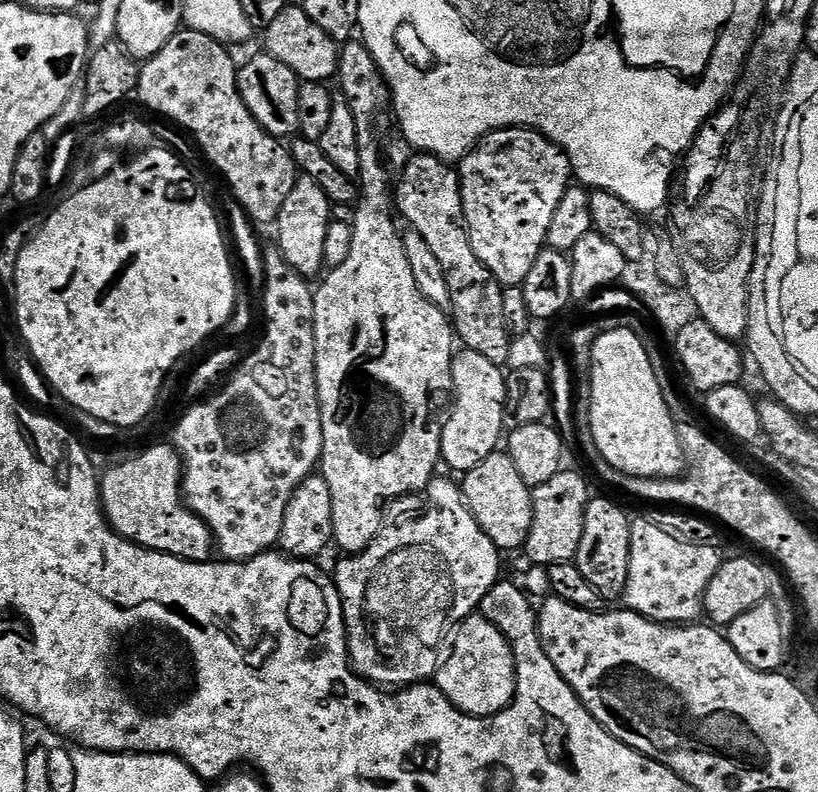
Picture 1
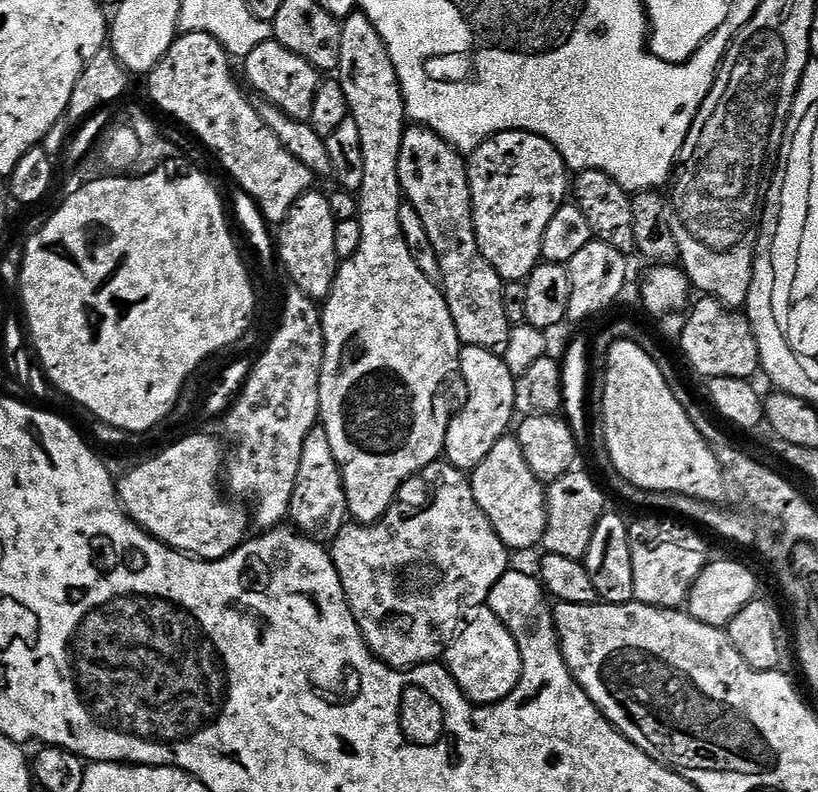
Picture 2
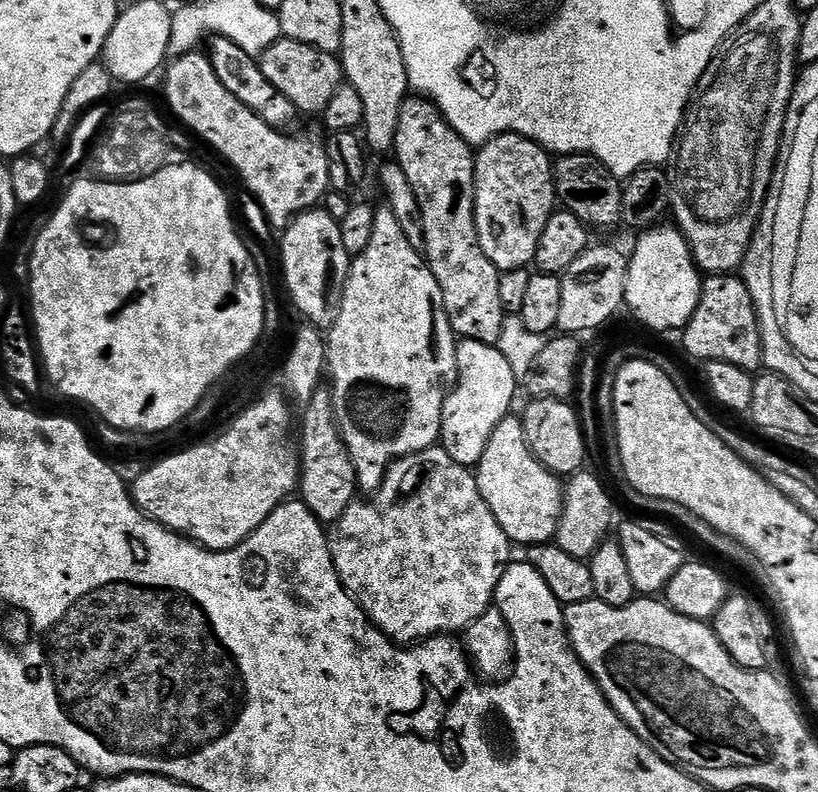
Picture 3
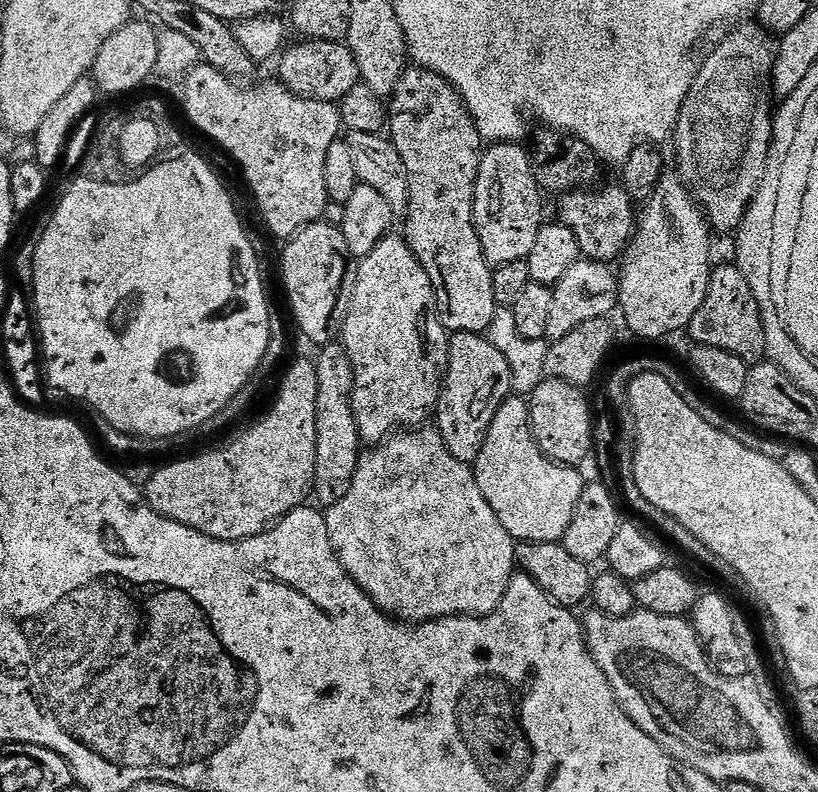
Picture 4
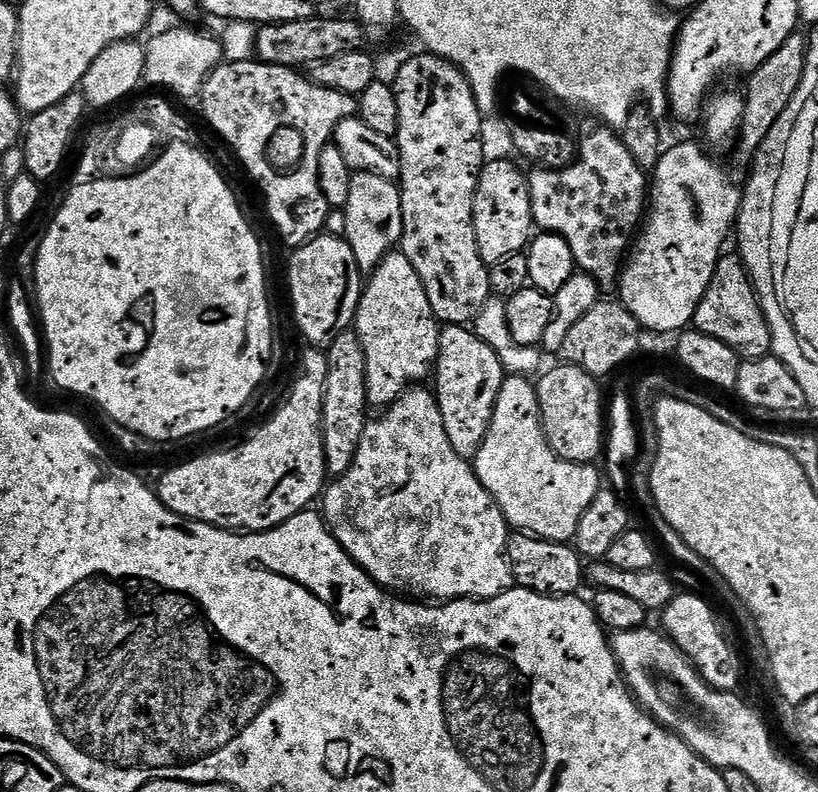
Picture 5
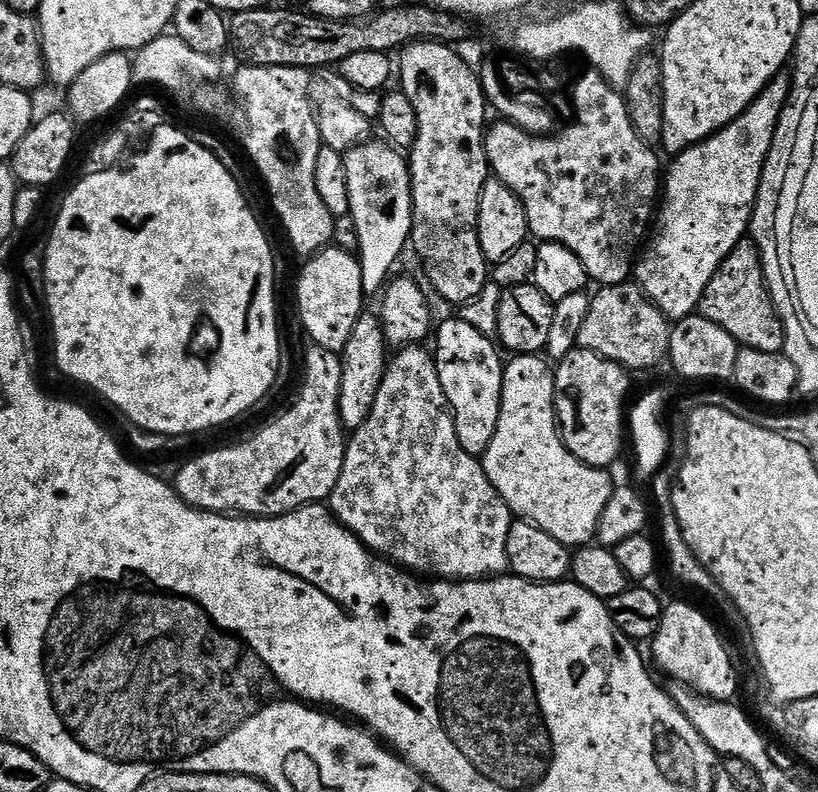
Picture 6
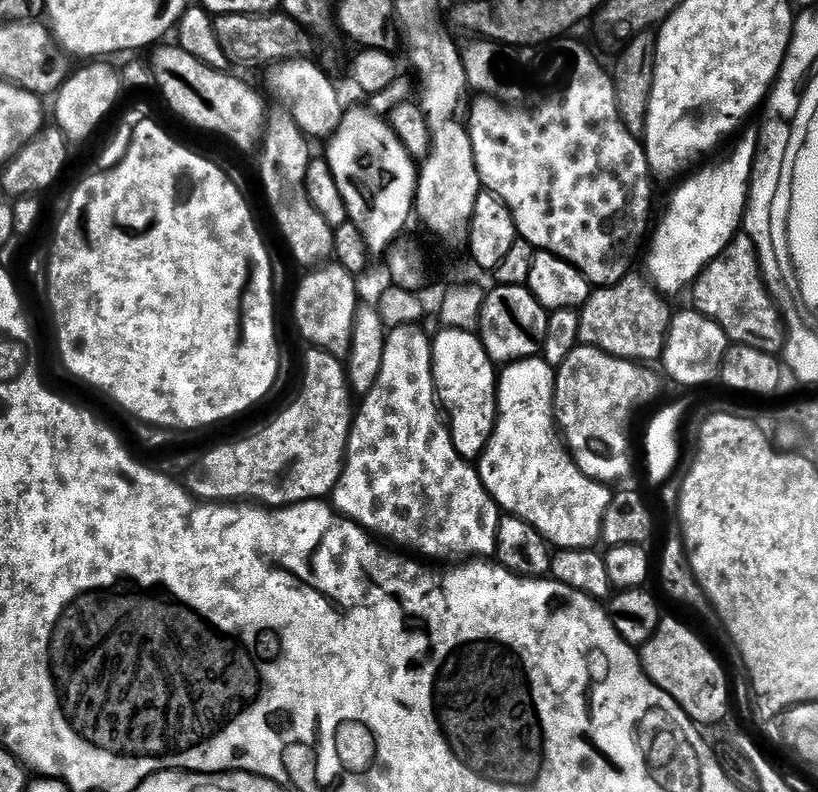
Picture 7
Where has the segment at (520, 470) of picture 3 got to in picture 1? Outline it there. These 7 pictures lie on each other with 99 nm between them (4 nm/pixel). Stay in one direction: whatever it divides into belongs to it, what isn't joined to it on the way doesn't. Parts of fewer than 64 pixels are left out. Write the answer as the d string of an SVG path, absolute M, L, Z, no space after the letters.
M497 450L490 454L474 470L463 473L462 491L468 509L474 514L478 526L486 530L490 542L499 548L501 553L508 554L523 549L526 538L530 534L530 522L534 518L532 505L532 489L522 482L518 469L509 458L507 451Z

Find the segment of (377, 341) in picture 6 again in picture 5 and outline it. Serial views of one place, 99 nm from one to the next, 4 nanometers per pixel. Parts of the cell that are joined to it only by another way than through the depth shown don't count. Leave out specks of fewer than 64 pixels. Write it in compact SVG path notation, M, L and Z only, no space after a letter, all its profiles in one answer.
M349 330L327 345L328 381L324 391L324 449L328 475L339 478L354 466L358 454L358 442L364 433L364 425L369 423L370 405L368 403L368 354L364 342Z

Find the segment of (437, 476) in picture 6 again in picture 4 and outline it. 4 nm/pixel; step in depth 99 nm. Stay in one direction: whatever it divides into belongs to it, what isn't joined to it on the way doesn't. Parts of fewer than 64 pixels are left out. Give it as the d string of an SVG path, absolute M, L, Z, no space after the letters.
M424 426L419 430L401 430L389 436L384 443L369 447L360 457L358 470L354 474L354 482L350 482L350 490L346 498L342 498L337 504L327 509L324 521L344 570L351 574L355 584L379 606L385 616L414 624L423 624L425 620L441 620L443 616L489 616L504 600L508 583L512 581L517 571L516 544L512 535L506 530L506 526L498 522L498 514L490 510L490 502L486 502L478 486L475 471L469 465L458 462L458 458L450 454L439 431L435 427L428 427Z

